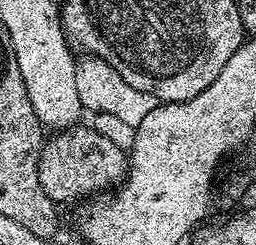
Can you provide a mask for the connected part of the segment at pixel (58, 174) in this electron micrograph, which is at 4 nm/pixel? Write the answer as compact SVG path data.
M75 125L62 130L45 140L38 162L40 185L55 205L70 203L85 191L97 192L121 184L128 174L128 155L115 142L108 141L91 125Z

